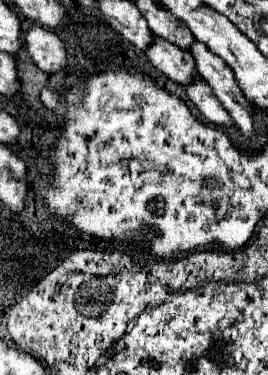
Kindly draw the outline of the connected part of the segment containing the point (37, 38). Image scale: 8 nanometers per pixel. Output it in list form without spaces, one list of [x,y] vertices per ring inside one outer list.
[[[33,24],[25,32],[25,42],[27,42],[27,52],[31,54],[33,62],[39,66],[39,70],[43,70],[47,74],[57,74],[67,68],[65,44],[61,42],[61,38],[55,32],[51,32],[39,24]]]

